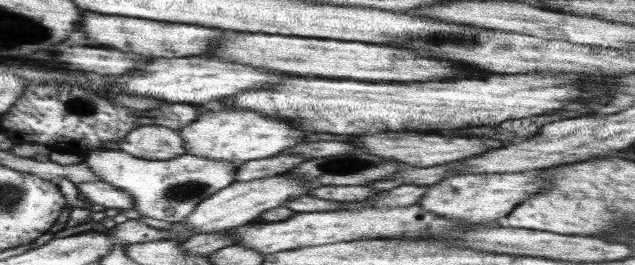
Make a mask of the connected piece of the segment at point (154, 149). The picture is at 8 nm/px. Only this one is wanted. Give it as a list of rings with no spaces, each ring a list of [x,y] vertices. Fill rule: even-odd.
[[[146,125],[133,129],[115,148],[140,159],[172,159],[186,153],[184,141],[180,137],[180,131],[160,125]]]

